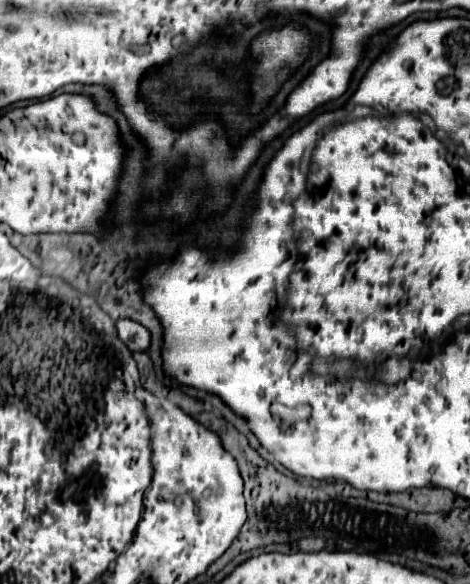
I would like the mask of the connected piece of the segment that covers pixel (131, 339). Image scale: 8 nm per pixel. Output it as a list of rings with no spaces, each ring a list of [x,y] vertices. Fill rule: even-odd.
[[[118,320],[116,328],[118,328],[120,340],[132,352],[144,352],[144,350],[148,350],[148,346],[150,346],[150,332],[142,324],[138,324],[134,320]]]

